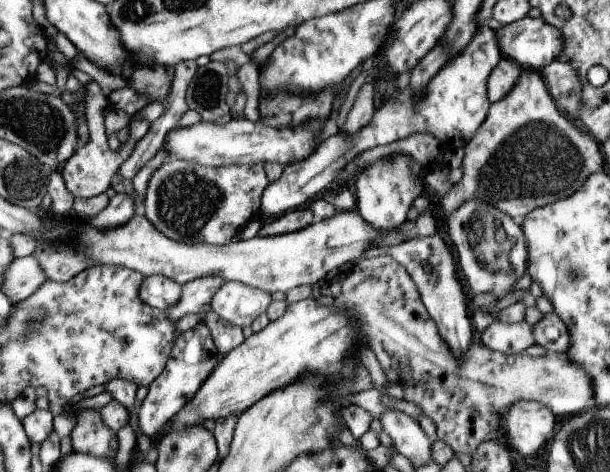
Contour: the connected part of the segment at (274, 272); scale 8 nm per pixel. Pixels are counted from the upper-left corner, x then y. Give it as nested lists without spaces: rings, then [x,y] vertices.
[[[357,211],[338,212],[337,215],[320,222],[314,222],[306,228],[296,232],[289,232],[278,236],[261,237],[255,236],[250,240],[232,240],[224,246],[212,246],[203,242],[187,243],[176,242],[162,233],[159,233],[147,221],[145,216],[134,215],[132,219],[114,230],[96,230],[90,225],[85,225],[86,232],[75,229],[73,237],[68,242],[57,242],[56,244],[45,244],[38,246],[34,255],[39,260],[48,279],[61,283],[68,282],[78,273],[87,268],[113,264],[139,272],[142,276],[154,276],[161,274],[163,277],[184,285],[197,278],[213,276],[222,280],[235,280],[245,285],[259,288],[260,290],[273,294],[277,291],[288,292],[296,287],[314,286],[319,283],[330,271],[342,265],[357,261],[373,245],[373,241],[384,234],[378,234]]]

